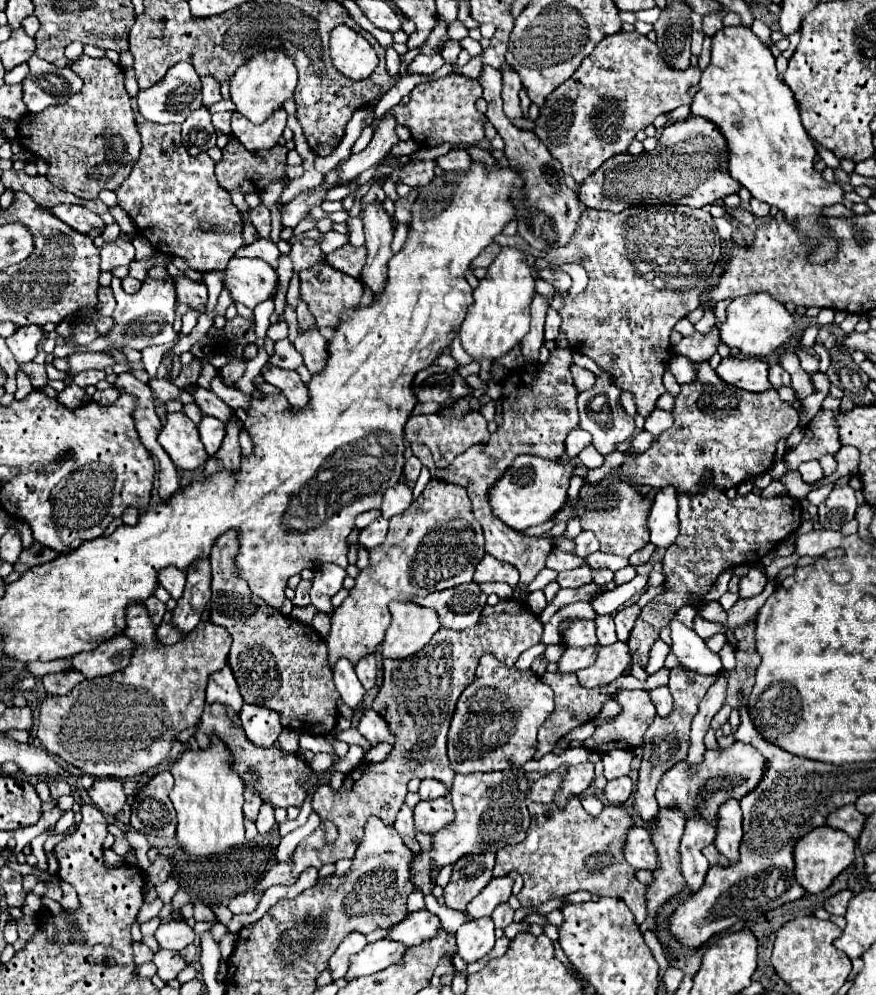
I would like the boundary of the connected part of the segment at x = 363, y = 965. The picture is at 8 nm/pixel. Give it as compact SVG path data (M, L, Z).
M391 939L369 943L369 945L365 945L363 951L359 951L351 957L351 967L349 967L347 979L371 975L371 973L383 971L395 963L403 965L405 953L407 953L407 947L403 943L397 943Z

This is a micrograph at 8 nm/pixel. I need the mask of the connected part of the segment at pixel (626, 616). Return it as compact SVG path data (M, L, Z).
M629 605L623 611L615 613L615 625L617 625L617 637L619 637L619 641L627 643L629 633L635 627L635 621L637 621L639 613L641 613L641 607L637 607L637 605Z

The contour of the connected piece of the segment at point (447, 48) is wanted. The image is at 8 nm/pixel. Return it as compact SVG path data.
M445 41L443 45L441 45L441 55L443 55L443 59L447 61L447 63L451 63L453 66L450 74L458 74L460 70L456 66L457 63L457 55L459 55L459 51L461 51L461 45L459 45L459 41Z

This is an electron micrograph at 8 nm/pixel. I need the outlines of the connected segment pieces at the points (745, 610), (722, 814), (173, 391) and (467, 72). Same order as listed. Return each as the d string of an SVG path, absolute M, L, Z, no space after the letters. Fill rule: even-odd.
M776 579L768 580L763 592L757 597L738 599L737 603L735 603L735 607L727 613L727 615L729 615L729 625L743 625L745 621L756 617L759 609L776 590L775 582Z
M727 801L719 809L719 831L717 831L715 847L731 863L739 861L741 837L743 837L743 829L741 829L741 809L739 809L739 803L737 801Z
M151 379L149 381L149 387L153 389L155 397L159 397L163 403L175 401L175 399L179 399L181 403L191 403L193 401L187 391L179 389L177 385L173 385L171 381L165 381L165 379Z
M479 55L479 57L473 57L465 67L461 67L461 73L467 79L477 79L481 69L483 69L483 63L481 63L481 55Z

